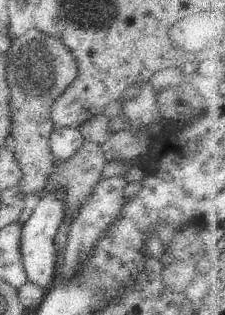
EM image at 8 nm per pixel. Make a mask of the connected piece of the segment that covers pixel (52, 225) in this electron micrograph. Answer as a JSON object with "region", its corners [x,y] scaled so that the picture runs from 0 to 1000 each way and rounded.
{"region":[[[213,610],[178,629],[169,654],[93,727],[93,813],[129,895],[151,895],[191,917],[231,911],[249,851],[253,794],[240,756],[284,689],[284,616],[293,610]]]}

